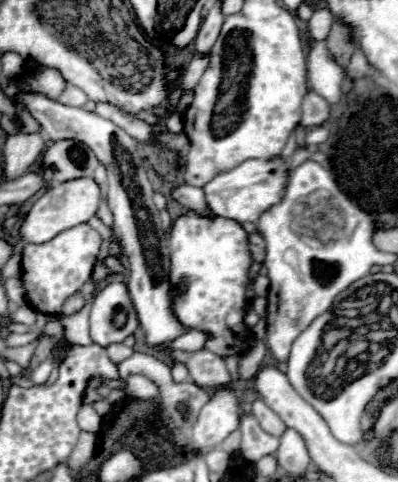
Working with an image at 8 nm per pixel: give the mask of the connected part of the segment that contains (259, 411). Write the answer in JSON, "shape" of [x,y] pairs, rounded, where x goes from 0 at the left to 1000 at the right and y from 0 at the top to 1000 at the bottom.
{"shape":[[[641,828],[636,832],[636,861],[646,865],[651,882],[676,898],[676,902],[691,902],[691,907],[706,907],[706,898],[716,898],[716,878],[706,873],[706,865],[671,844],[671,836],[661,828]]]}

